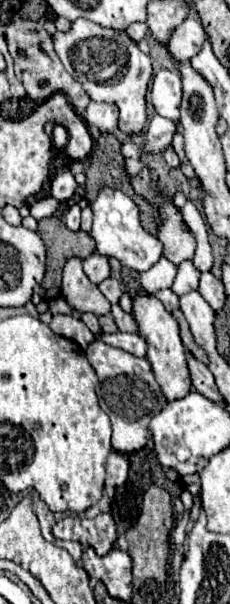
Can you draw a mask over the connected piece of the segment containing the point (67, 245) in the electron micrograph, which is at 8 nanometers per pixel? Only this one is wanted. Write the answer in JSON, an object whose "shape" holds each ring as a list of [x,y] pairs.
{"shape":[[[46,217],[38,223],[38,233],[46,245],[46,275],[42,281],[44,297],[60,297],[62,265],[70,257],[90,257],[96,251],[94,239],[84,231],[70,231],[58,217]]]}

